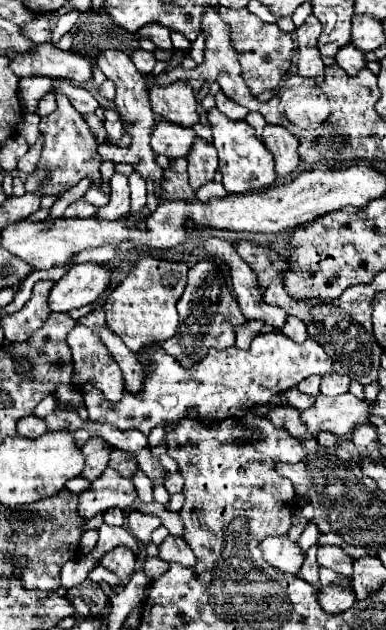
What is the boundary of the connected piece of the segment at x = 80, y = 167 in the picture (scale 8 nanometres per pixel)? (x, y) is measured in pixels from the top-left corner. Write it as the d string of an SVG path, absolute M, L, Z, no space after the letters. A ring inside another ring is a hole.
M55 91L55 97L59 105L57 111L47 117L41 117L41 123L39 123L39 131L43 135L43 153L41 153L37 173L29 175L25 183L25 189L29 193L35 193L37 189L41 189L41 195L61 195L61 191L67 191L71 185L77 185L77 181L81 181L83 177L91 177L95 187L101 185L99 181L101 161L97 159L97 141L93 133L89 131L81 113L75 111L75 107L69 103L69 99L63 93ZM45 175L49 175L49 179L41 183Z

